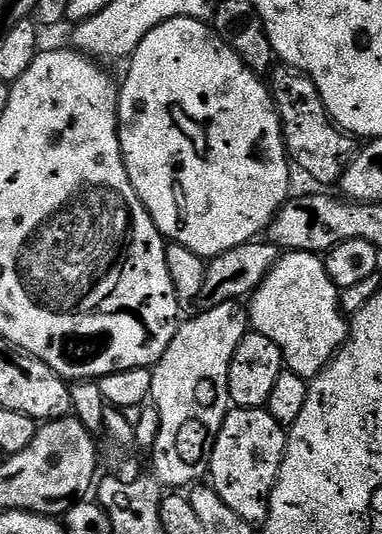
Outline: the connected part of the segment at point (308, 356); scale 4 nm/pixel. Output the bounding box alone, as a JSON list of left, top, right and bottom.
[246,251,350,381]

